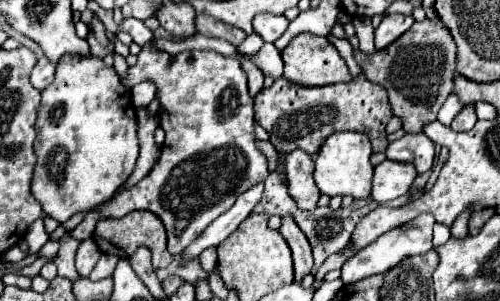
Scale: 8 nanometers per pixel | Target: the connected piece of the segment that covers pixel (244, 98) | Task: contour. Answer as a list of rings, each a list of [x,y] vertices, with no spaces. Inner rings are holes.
[[[155,39],[141,47],[137,55],[139,61],[135,67],[127,69],[127,75],[121,75],[121,83],[131,89],[145,79],[153,79],[159,95],[159,125],[165,129],[165,143],[161,145],[161,157],[149,171],[145,179],[141,179],[135,187],[111,197],[109,201],[91,209],[85,219],[71,231],[71,235],[79,241],[91,239],[93,229],[103,217],[123,217],[135,209],[145,209],[155,213],[165,229],[169,239],[169,251],[173,255],[181,253],[193,239],[197,239],[221,213],[225,213],[235,199],[251,189],[253,185],[267,179],[267,159],[255,145],[253,133],[253,99],[247,91],[247,75],[241,69],[241,63],[233,57],[219,55],[215,51],[183,51],[173,61],[165,51],[155,47]]]

